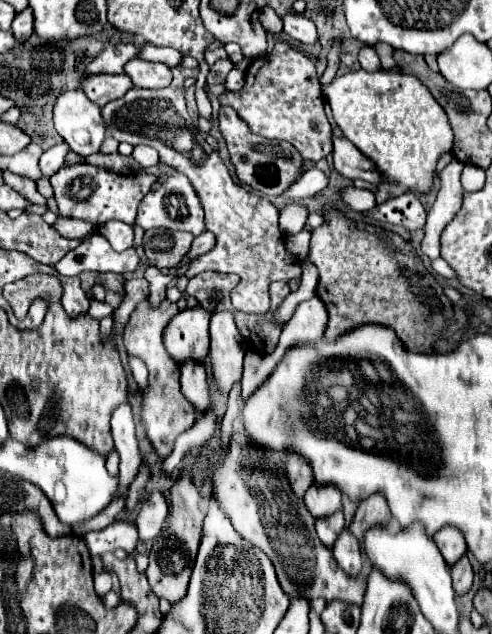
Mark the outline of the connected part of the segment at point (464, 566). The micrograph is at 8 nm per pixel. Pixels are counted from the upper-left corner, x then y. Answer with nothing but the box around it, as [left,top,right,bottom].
[451,556,473,594]

